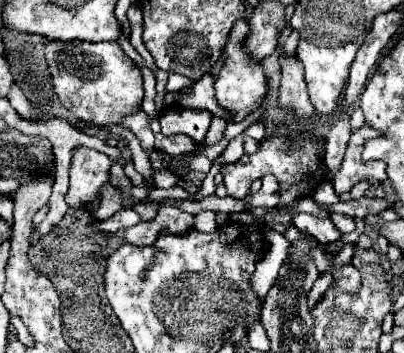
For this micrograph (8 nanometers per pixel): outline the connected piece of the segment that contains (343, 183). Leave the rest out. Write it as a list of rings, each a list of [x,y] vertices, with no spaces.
[[[364,124],[360,130],[356,130],[350,136],[344,160],[332,178],[332,186],[334,186],[334,192],[338,196],[344,192],[350,192],[352,186],[364,178],[376,178],[378,182],[384,182],[388,178],[386,176],[386,164],[382,160],[368,160],[368,162],[362,160],[364,144],[376,136],[380,136],[380,130],[374,130],[368,124]]]

